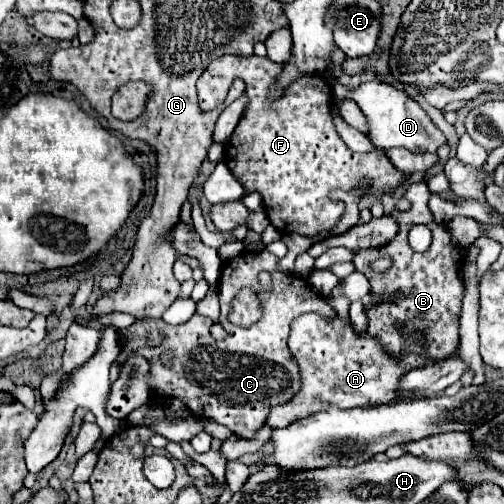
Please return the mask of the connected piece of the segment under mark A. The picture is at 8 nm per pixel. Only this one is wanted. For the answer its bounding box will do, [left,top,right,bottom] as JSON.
[267,314,425,428]

